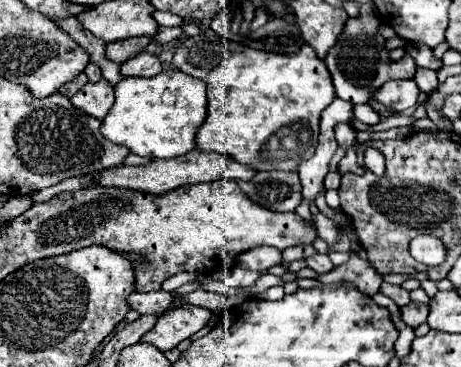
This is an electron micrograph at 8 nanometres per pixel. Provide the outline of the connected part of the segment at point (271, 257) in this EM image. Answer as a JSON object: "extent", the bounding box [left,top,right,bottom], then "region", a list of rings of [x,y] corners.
{"extent":[239,246,283,272],"region":[[[261,246],[249,252],[243,252],[239,256],[239,266],[245,270],[257,270],[257,272],[265,272],[271,266],[283,264],[283,254],[277,252],[277,248],[269,248],[269,246]]]}

